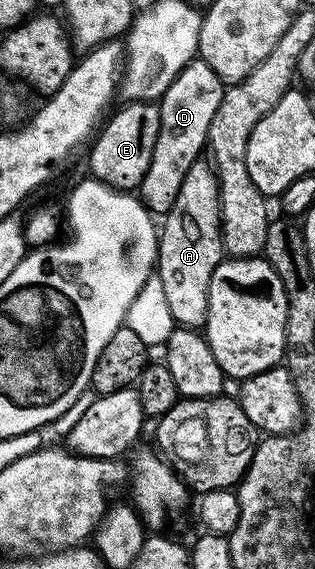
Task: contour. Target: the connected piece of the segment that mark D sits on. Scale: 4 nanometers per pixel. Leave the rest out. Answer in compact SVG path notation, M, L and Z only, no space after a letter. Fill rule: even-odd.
M194 59L172 79L158 103L160 106L160 129L158 142L154 142L154 158L146 178L142 178L138 189L139 199L152 214L163 214L170 210L174 198L178 198L178 186L186 178L186 170L195 160L201 159L208 142L210 122L214 122L214 110L222 102L226 85L206 66L202 59Z

